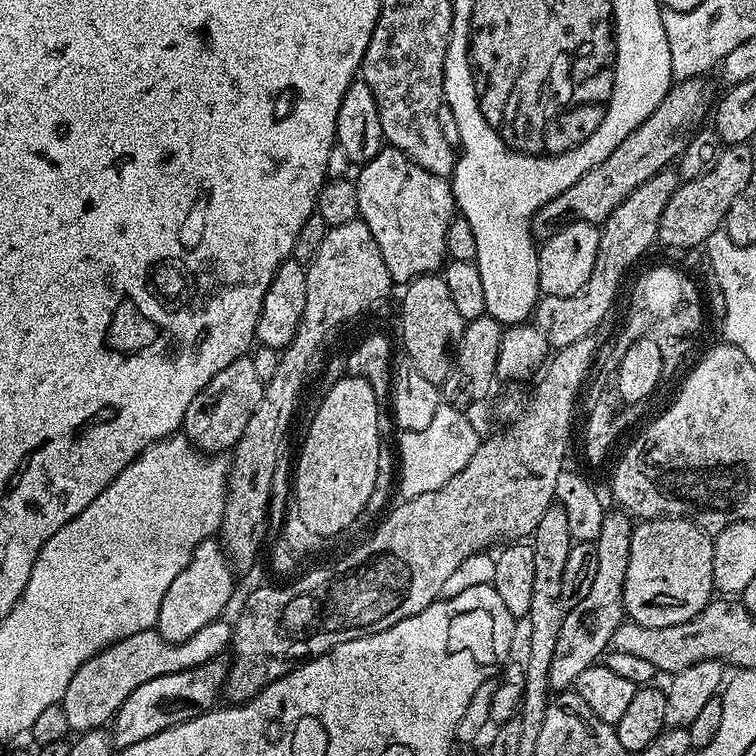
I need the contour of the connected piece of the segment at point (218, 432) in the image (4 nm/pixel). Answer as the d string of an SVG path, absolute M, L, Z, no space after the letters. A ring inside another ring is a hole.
M251 355L238 357L230 362L230 366L226 366L226 370L218 370L218 374L214 374L214 378L210 378L210 382L206 382L198 394L194 394L194 402L190 402L184 415L183 435L205 454L224 454L224 451L227 453L235 449L246 430L246 422L250 422L262 398L264 386L254 371Z

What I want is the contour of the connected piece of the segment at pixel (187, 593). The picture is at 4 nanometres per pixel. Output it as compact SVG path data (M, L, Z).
M209 538L201 542L194 550L190 562L186 562L186 570L182 570L182 574L170 582L162 598L162 606L158 609L155 631L166 638L166 642L177 644L190 638L197 630L202 630L202 626L210 626L210 622L221 619L232 600L231 571L233 569L219 539Z

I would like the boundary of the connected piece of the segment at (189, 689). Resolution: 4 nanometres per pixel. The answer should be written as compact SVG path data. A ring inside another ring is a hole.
M215 656L202 666L194 666L190 670L182 670L178 674L166 674L158 678L150 678L150 682L142 682L126 702L117 710L110 721L110 735L117 749L134 746L134 742L142 742L142 738L154 738L162 730L170 730L170 726L178 726L203 712L211 712L217 707L219 697L228 677L229 661L224 656Z

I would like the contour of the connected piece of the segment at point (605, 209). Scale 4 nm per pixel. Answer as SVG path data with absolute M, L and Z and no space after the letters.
M695 76L689 80L675 81L672 88L666 94L666 98L662 98L662 102L658 102L658 110L654 110L654 114L650 114L650 118L646 118L646 122L642 122L642 126L638 126L638 130L634 130L626 138L622 138L622 143L614 146L614 154L610 154L610 158L602 158L602 162L598 162L598 166L586 170L586 174L582 174L582 178L578 178L578 182L574 182L574 186L570 186L562 194L558 194L558 198L546 202L537 210L532 219L533 237L537 241L543 242L550 239L559 228L563 228L566 224L573 224L576 220L590 222L597 226L603 225L604 219L629 194L634 190L638 190L638 186L642 186L642 182L654 178L654 174L665 171L671 165L668 164L671 160L673 163L673 161L680 157L682 150L688 145L689 136L705 123L704 115L707 112L709 115L713 104L712 84L708 81L708 78Z

